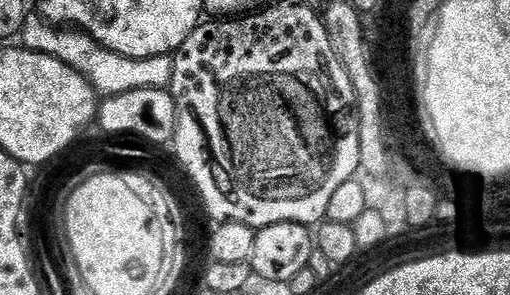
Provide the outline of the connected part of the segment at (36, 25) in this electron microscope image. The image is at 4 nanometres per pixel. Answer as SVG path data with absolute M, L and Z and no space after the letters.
M41 18L27 19L24 25L25 47L31 48L34 52L43 52L52 58L56 58L60 62L64 62L68 66L72 66L74 70L80 73L90 85L94 87L95 93L111 94L116 92L128 91L132 88L152 87L165 89L170 83L170 61L169 55L149 56L146 60L137 60L136 58L128 58L116 54L112 50L108 50L100 42L96 42L86 32L81 30L71 30L66 26L55 26Z

